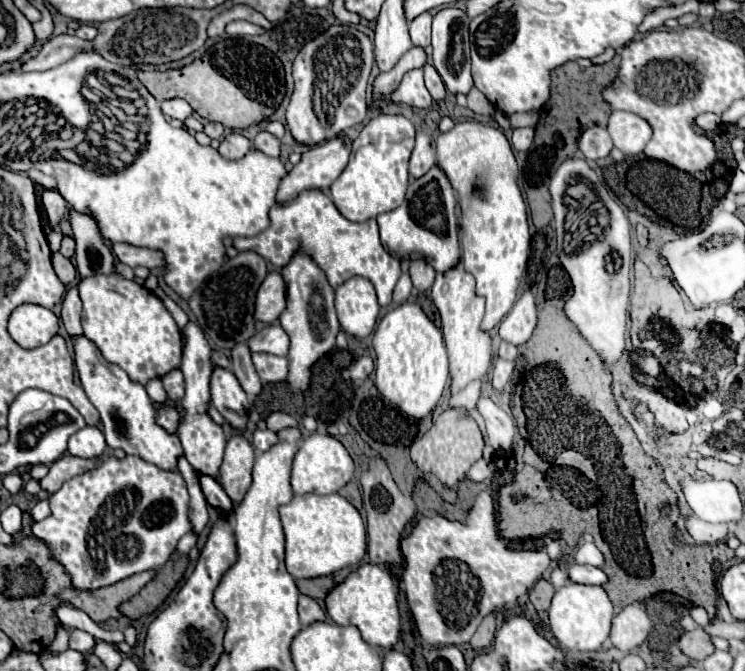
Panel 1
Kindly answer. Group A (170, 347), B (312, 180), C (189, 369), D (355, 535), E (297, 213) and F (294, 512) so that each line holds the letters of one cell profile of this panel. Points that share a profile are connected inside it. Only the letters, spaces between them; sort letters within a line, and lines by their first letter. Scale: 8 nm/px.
A
B
C
D F
E

